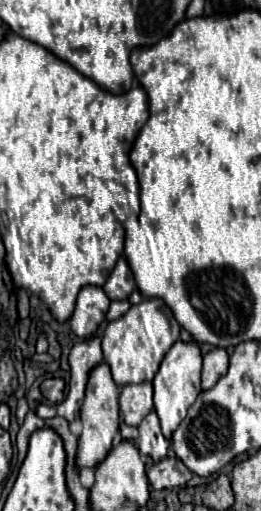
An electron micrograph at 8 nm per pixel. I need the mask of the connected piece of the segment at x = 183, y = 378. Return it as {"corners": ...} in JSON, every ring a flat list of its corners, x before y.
{"corners":[[178,339,170,347,170,351,166,353,164,361,160,363,160,369,152,381,152,385,154,385,154,411,158,413,162,433,168,439,170,439,172,431,180,425,180,419,184,419,184,411,188,411,188,407,194,403,196,395,202,391,200,371,202,371,202,351,194,339,190,339,190,341]]}

